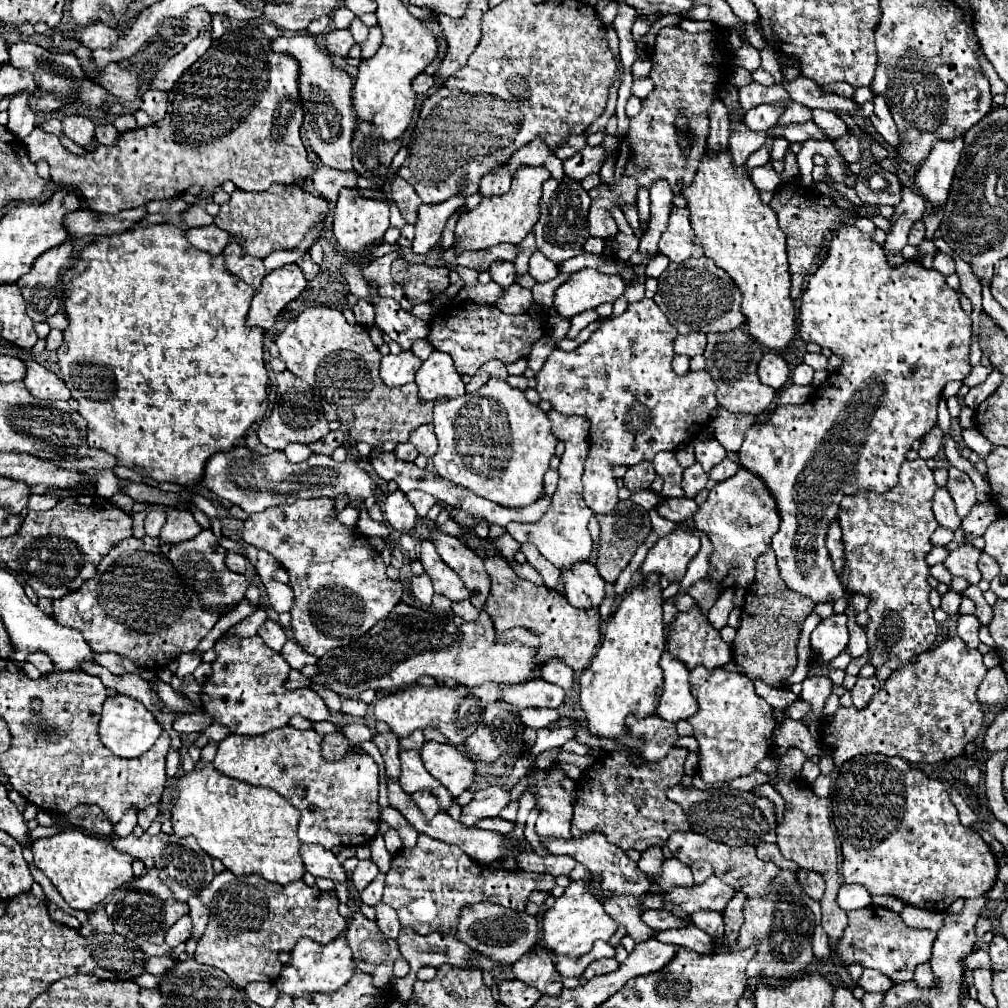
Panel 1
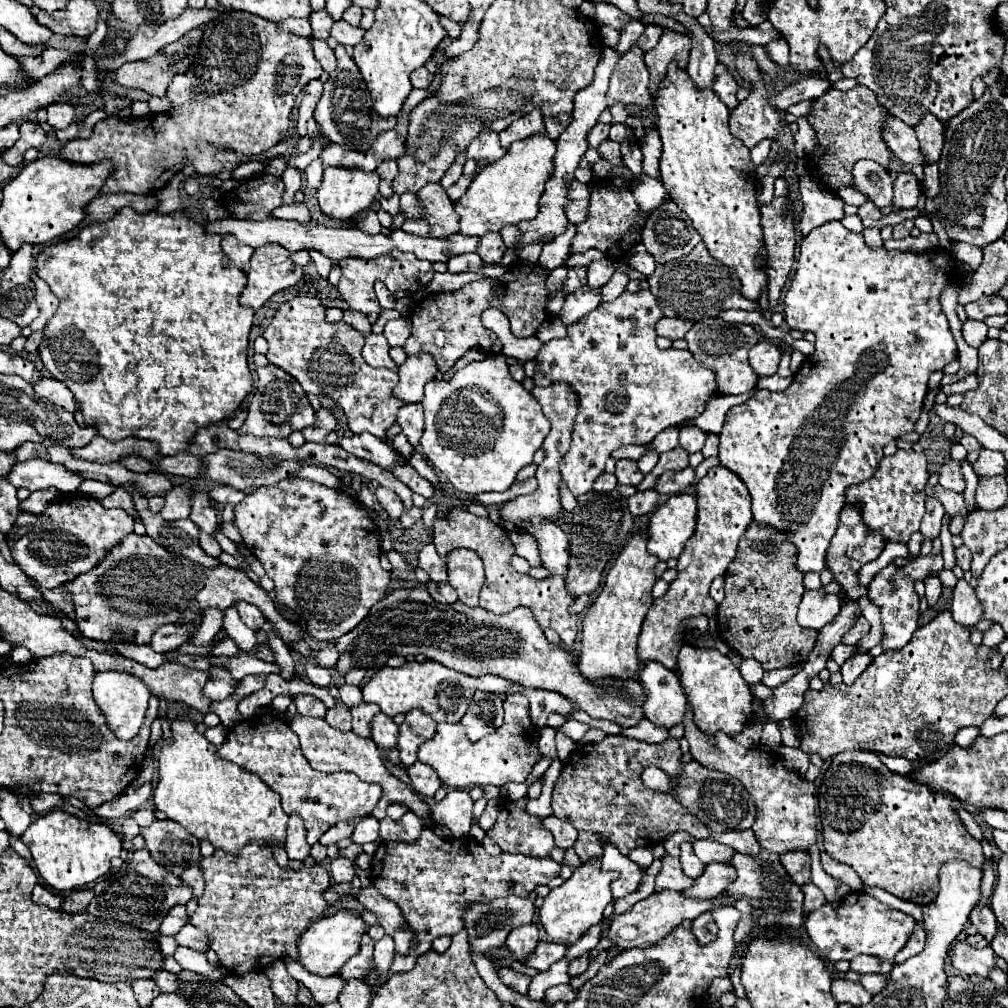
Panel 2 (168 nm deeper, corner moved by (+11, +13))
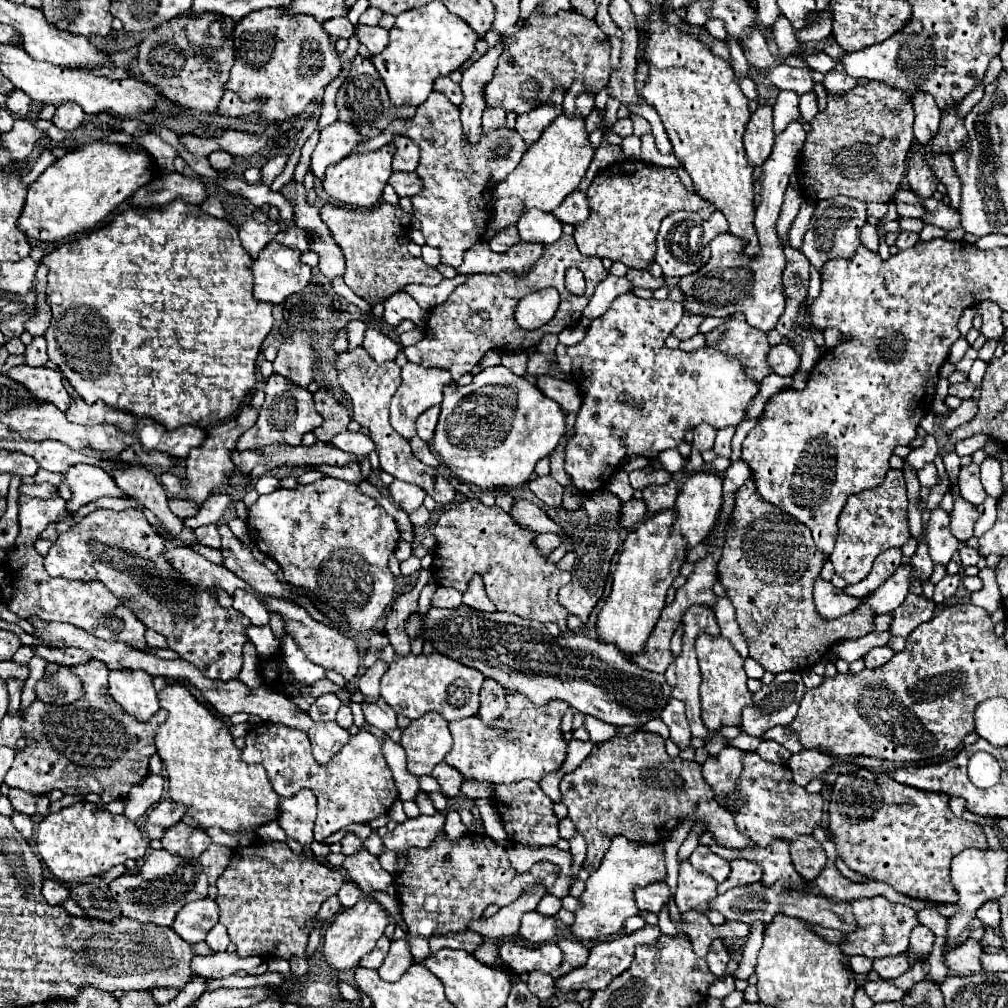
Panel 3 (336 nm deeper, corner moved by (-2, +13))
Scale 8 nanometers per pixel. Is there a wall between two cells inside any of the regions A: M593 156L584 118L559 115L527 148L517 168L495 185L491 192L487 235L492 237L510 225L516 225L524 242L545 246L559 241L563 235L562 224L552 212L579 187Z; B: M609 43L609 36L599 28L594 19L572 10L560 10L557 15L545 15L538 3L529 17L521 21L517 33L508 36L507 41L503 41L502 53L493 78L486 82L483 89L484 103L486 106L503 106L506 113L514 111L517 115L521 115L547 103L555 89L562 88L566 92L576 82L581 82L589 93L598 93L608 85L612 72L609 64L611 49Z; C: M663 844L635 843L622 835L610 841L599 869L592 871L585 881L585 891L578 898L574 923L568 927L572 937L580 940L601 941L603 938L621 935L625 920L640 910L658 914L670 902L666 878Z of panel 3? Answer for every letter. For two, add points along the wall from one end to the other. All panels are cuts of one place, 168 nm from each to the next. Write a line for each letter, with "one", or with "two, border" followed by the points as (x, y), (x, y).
A: two, border (551, 213), (532, 207), (516, 221), (516, 224)
B: one
C: two, border (663, 882), (655, 881), (638, 886), (633, 891), (634, 901), (639, 910)

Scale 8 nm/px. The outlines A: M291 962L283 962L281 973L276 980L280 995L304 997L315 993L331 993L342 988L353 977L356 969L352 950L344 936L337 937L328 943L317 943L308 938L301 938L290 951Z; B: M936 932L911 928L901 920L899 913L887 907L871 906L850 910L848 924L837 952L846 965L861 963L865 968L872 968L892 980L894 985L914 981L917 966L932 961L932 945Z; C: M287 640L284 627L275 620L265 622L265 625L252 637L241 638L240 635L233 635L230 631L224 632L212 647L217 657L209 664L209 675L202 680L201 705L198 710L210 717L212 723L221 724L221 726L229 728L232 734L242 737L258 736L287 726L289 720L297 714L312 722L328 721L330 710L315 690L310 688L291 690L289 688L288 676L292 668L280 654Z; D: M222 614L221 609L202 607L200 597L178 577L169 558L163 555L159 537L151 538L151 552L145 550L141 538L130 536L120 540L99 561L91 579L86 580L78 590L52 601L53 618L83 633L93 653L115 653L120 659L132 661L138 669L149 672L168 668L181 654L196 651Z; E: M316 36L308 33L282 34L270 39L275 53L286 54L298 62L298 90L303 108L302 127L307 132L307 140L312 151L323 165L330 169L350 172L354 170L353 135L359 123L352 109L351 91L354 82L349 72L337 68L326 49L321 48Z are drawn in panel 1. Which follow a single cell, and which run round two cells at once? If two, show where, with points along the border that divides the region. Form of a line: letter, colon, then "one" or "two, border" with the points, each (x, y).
A: one
B: one
C: two, border (256, 634), (272, 649), (279, 652)
D: one
E: one

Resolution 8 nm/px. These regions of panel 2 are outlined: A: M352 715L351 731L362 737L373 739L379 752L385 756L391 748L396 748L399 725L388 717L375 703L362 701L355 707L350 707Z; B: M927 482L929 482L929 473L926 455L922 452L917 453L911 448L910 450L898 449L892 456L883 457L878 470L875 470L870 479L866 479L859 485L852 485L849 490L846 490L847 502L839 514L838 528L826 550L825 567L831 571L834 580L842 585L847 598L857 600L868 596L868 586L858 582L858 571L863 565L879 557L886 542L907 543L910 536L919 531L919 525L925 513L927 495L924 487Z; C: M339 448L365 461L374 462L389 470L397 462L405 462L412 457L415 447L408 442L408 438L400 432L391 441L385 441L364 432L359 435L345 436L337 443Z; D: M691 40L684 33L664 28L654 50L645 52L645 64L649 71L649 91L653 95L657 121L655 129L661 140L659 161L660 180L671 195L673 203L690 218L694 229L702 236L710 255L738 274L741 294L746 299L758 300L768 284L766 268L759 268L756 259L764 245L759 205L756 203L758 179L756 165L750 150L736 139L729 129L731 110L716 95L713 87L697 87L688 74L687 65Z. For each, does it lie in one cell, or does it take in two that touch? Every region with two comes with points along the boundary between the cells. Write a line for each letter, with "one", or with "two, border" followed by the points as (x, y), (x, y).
A: two, border (380, 712), (377, 711), (370, 718), (369, 731), (371, 737)
B: two, border (847, 502), (858, 502), (860, 504), (861, 518), (871, 529), (876, 530), (885, 542)
C: two, border (390, 441), (390, 445), (406, 460)
D: two, border (686, 66), (678, 65), (671, 61), (666, 66), (665, 73), (657, 84), (654, 96)

